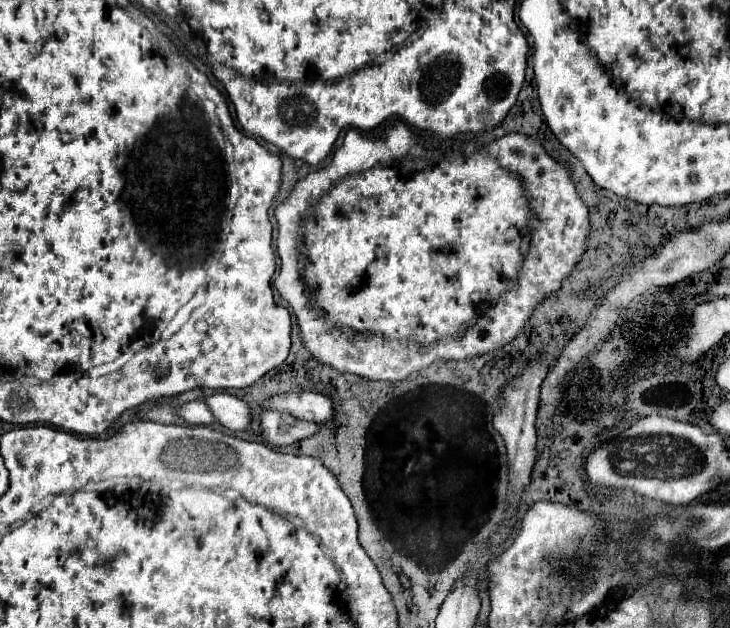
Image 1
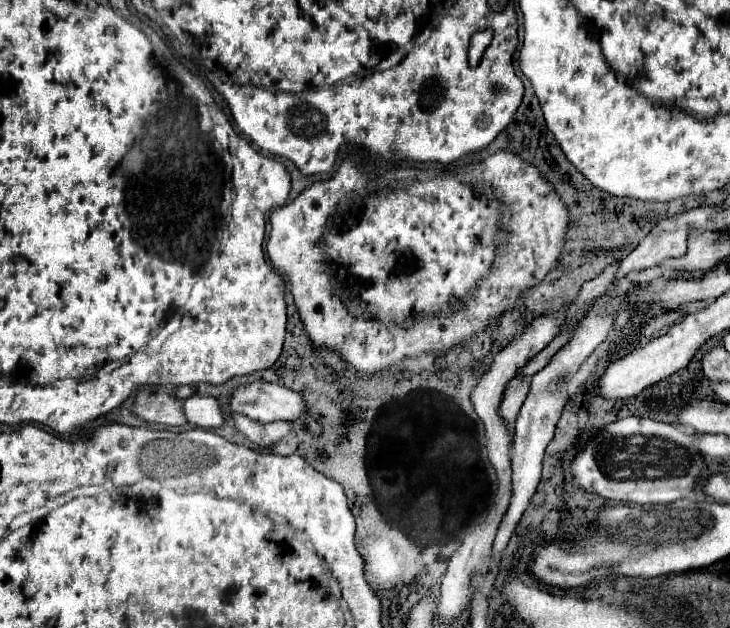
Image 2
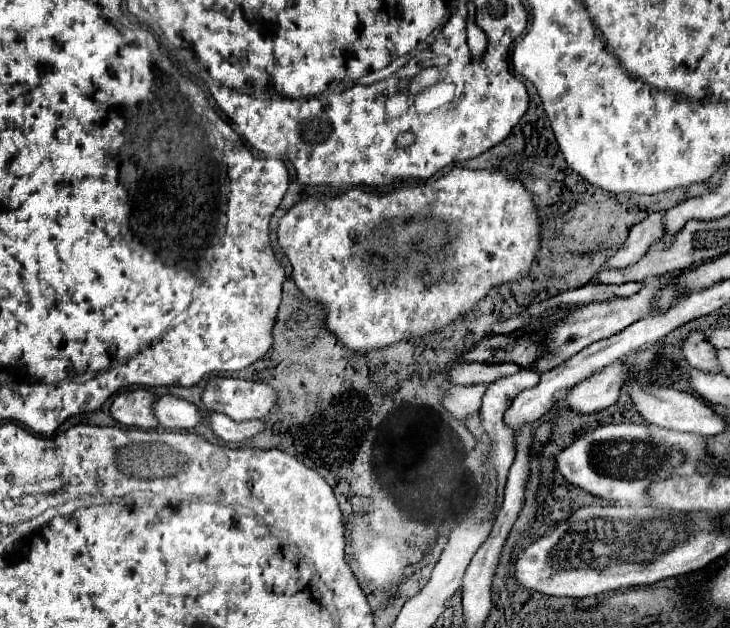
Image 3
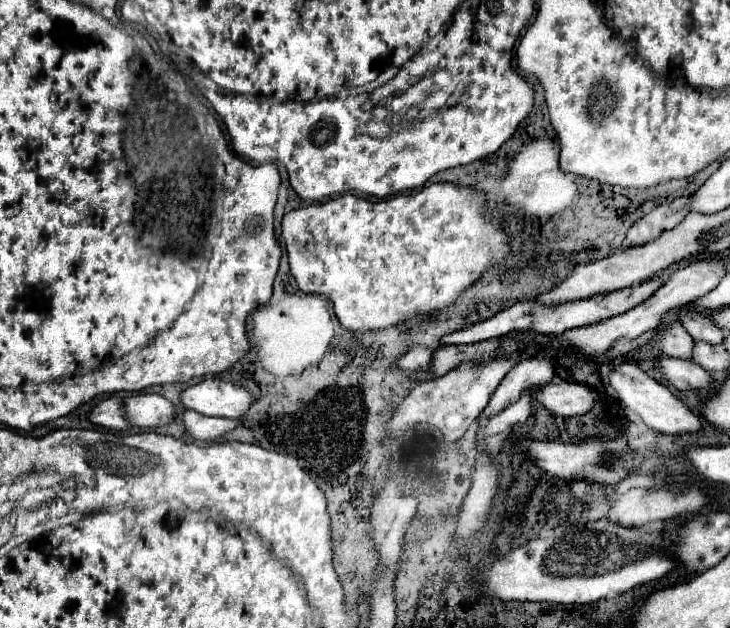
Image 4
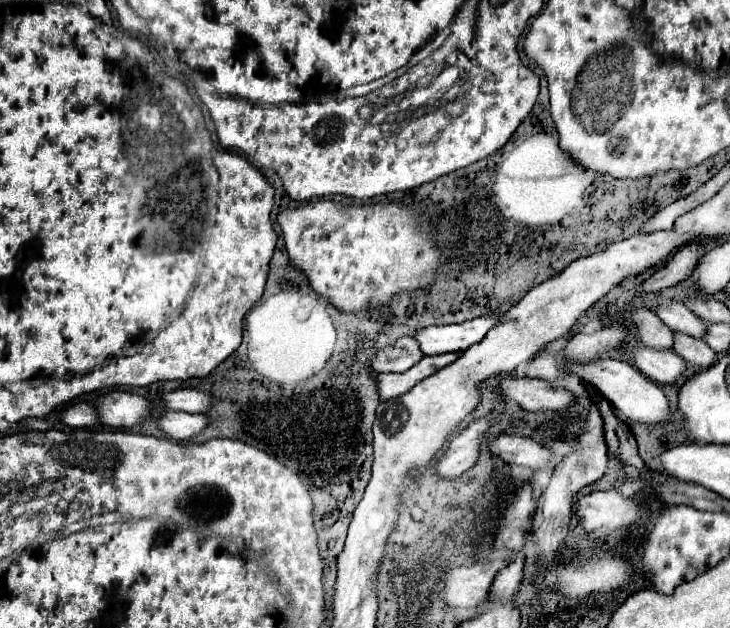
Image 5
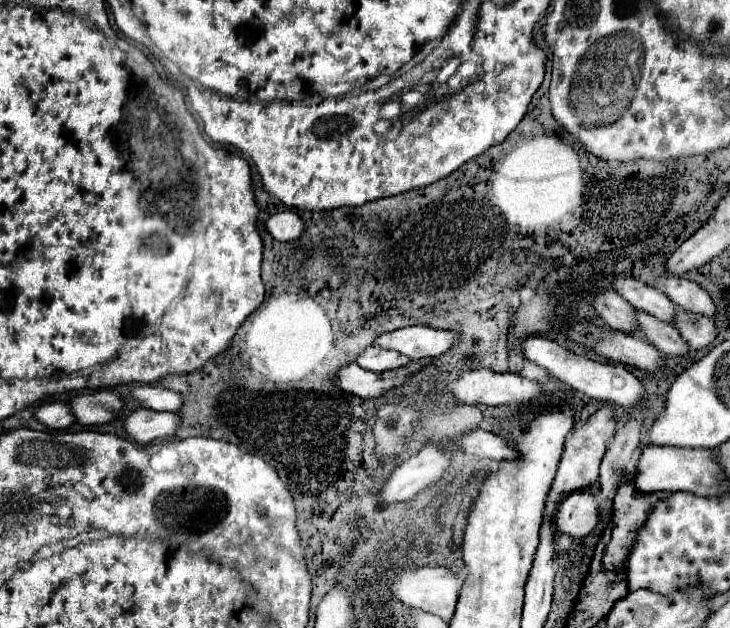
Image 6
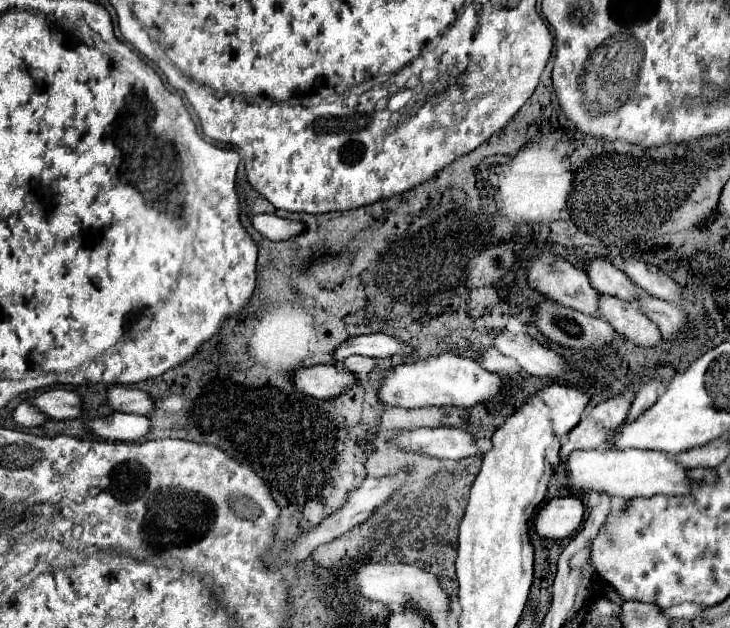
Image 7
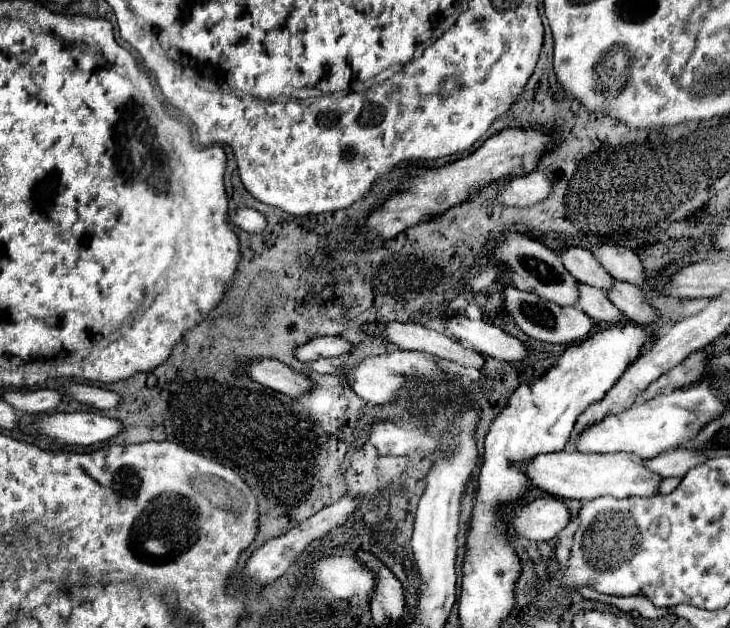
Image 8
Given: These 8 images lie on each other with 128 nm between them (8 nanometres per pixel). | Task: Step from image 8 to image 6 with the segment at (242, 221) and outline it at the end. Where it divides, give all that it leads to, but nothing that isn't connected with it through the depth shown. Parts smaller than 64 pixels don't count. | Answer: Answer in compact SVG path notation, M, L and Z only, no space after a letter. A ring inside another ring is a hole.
M284 210L284 212L272 214L264 222L264 228L272 234L274 240L290 242L290 240L296 240L304 232L304 222L302 222L302 218L296 212Z

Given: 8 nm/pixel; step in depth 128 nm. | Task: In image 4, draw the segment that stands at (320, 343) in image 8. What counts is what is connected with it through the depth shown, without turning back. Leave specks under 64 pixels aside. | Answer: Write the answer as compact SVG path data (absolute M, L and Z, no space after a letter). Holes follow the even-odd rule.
M650 278L646 282L640 282L632 288L622 288L614 294L604 294L604 296L598 296L598 298L588 298L586 302L570 302L566 306L538 306L534 302L518 302L510 308L504 308L500 310L498 314L494 314L492 318L488 320L482 320L482 322L476 322L472 326L466 326L466 328L460 328L456 332L450 332L446 336L440 338L440 344L470 344L470 342L484 342L484 340L490 340L490 338L498 338L498 336L504 336L512 330L538 330L540 334L552 334L552 336L558 336L562 334L564 330L570 330L570 328L580 328L580 326L590 326L594 322L602 322L602 320L608 320L612 316L618 316L618 314L624 314L628 310L632 310L634 306L638 306L640 302L644 302L646 298L650 298L660 286L664 284L664 278Z

